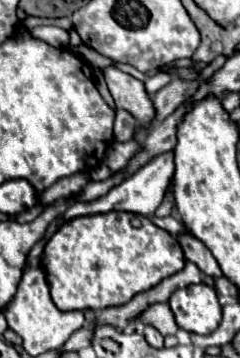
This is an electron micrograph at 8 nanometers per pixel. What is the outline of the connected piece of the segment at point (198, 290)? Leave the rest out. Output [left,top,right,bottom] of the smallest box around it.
[169,283,221,335]

